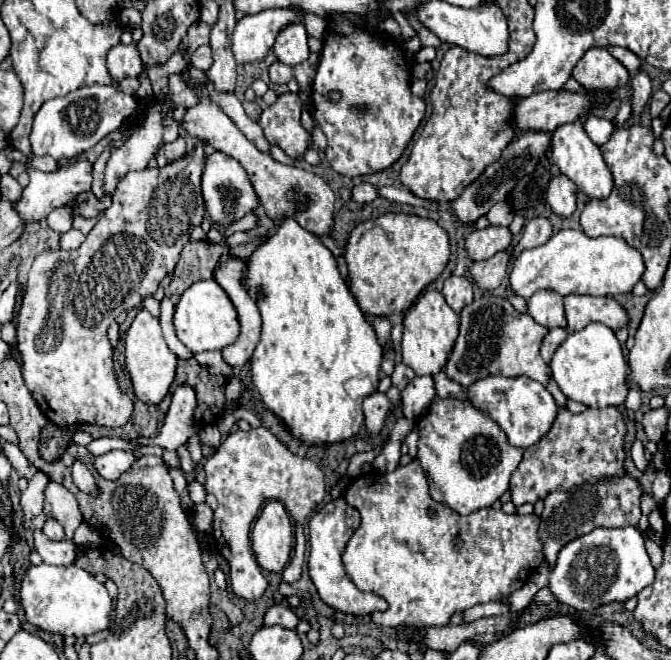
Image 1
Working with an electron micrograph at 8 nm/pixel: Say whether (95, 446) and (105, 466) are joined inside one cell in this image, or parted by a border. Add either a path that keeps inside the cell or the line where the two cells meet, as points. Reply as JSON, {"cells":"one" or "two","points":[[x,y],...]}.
{"cells":"two","points":[[96,457],[101,456],[102,454],[106,454],[106,452],[111,452],[112,450],[117,449],[133,451]]}

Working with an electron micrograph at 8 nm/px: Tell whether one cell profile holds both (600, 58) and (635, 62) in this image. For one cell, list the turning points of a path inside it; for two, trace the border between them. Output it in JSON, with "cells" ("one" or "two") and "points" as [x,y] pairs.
{"cells":"two","points":[[608,47],[610,54],[612,54],[612,56],[616,58],[616,60],[619,60],[628,69],[628,72],[632,76]]}

